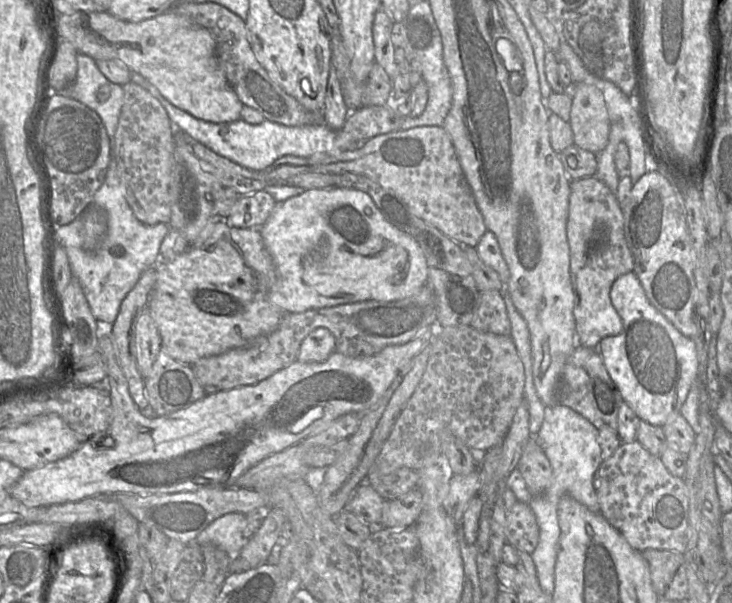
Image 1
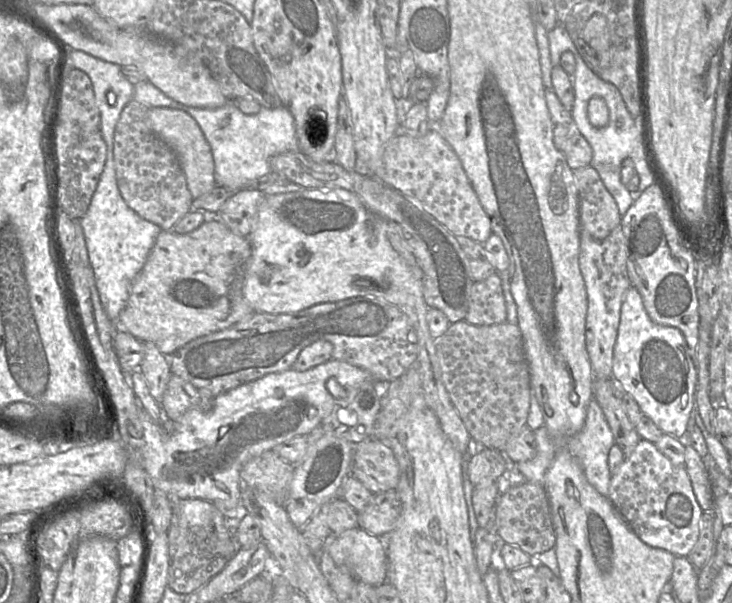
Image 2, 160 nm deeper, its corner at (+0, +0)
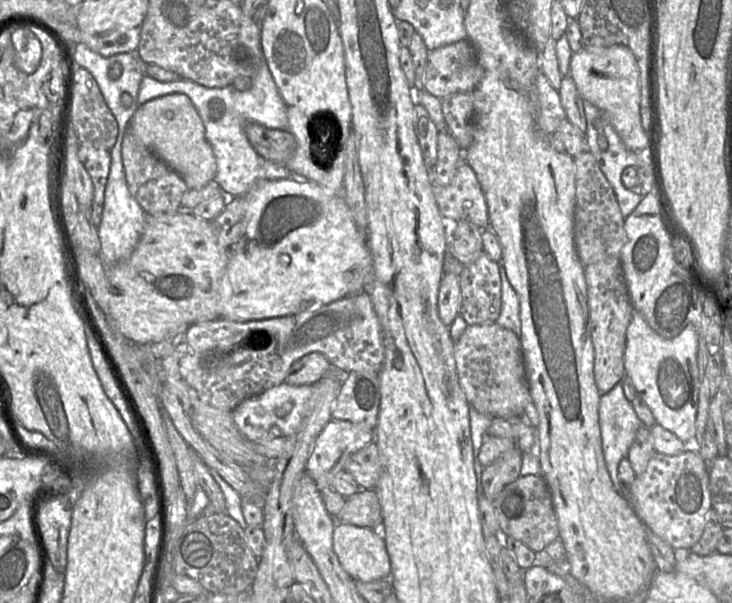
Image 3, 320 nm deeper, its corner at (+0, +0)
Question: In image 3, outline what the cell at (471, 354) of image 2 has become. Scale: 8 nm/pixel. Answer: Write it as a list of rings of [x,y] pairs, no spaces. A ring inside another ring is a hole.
[[[496,322],[468,325],[454,344],[459,385],[470,407],[493,418],[524,413],[529,383],[519,335]]]

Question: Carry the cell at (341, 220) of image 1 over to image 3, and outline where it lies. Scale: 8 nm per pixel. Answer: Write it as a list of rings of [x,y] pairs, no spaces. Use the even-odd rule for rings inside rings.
[[[259,179],[245,197],[244,234],[228,248],[228,263],[221,279],[220,318],[247,322],[294,315],[370,288],[375,274],[366,235],[357,227],[342,194],[331,194],[313,181]]]

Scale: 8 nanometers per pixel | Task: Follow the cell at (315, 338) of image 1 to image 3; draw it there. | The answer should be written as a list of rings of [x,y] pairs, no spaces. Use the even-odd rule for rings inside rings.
[[[313,352],[293,363],[284,382],[292,386],[314,385],[331,369],[329,360],[323,354]]]

